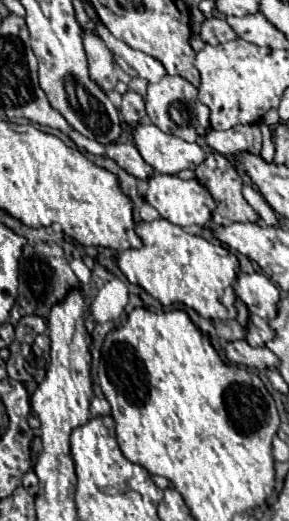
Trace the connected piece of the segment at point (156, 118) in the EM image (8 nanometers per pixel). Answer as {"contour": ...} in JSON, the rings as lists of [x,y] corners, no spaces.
{"contour":[[[166,74],[160,82],[148,84],[148,94],[144,98],[146,114],[154,126],[158,126],[166,134],[174,134],[186,142],[194,142],[204,134],[208,126],[208,110],[198,102],[198,90],[188,80],[180,76]]]}

